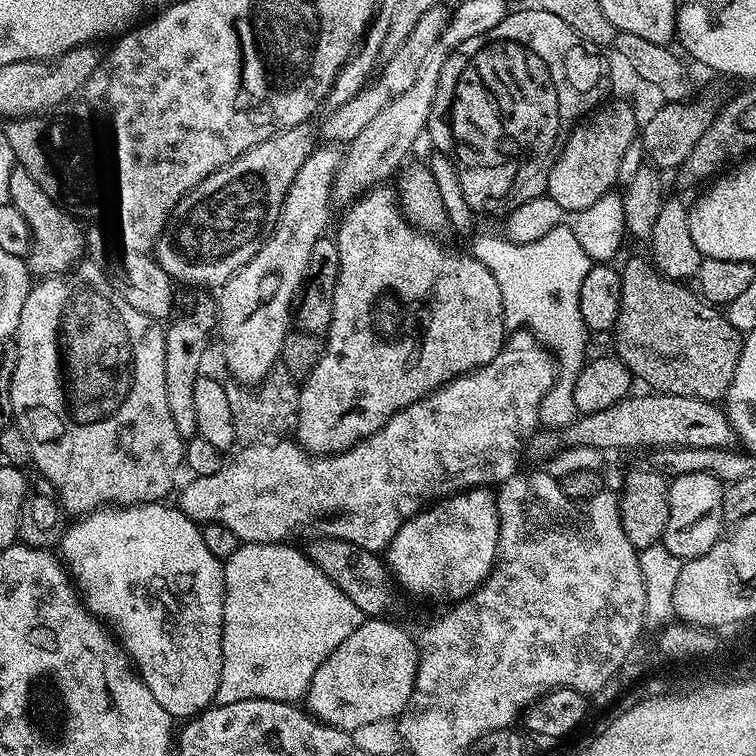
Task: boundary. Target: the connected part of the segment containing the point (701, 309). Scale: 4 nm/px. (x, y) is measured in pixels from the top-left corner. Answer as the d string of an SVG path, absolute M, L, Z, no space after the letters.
M632 256L619 269L622 298L614 329L615 355L623 362L637 381L649 384L651 391L666 396L685 396L720 402L728 395L728 387L738 366L742 334L730 326L727 315L703 296L692 292L683 283L667 280L647 259Z

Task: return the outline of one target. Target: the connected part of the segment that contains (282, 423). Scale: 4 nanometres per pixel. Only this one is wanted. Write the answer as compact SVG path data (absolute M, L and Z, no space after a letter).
M283 366L269 372L266 379L255 386L226 387L226 398L230 398L230 414L234 414L236 439L241 445L259 444L273 438L287 437L298 422L300 384Z

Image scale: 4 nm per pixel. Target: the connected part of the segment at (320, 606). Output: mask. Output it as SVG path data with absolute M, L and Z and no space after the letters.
M288 542L283 544L241 543L240 548L234 550L234 554L230 554L228 560L223 561L224 633L222 634L222 682L218 682L216 704L229 704L230 702L242 702L243 700L303 701L308 695L308 687L314 678L314 670L318 670L318 666L322 666L322 662L326 662L326 658L330 654L334 654L334 650L338 650L338 646L342 646L342 642L346 642L346 638L350 638L350 634L354 634L354 630L358 630L358 626L366 618L364 613L358 610L358 606L354 606L354 602L350 602L350 598L346 598L346 594L342 594L342 590L338 590L338 586L334 582L330 582L330 578L326 578L326 574L322 574L322 570L318 570L318 566L308 555L301 549L299 552L298 549L291 548L292 546Z

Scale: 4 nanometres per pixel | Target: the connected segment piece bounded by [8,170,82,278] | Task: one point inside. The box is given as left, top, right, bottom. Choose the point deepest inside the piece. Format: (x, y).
(55, 242)

